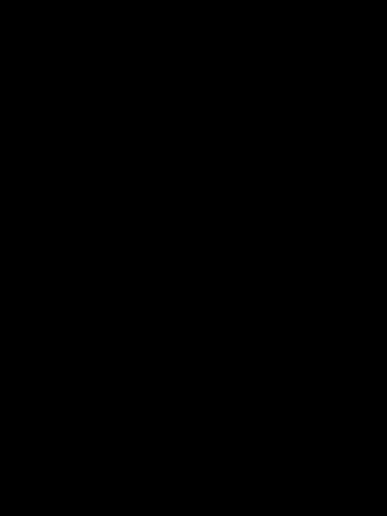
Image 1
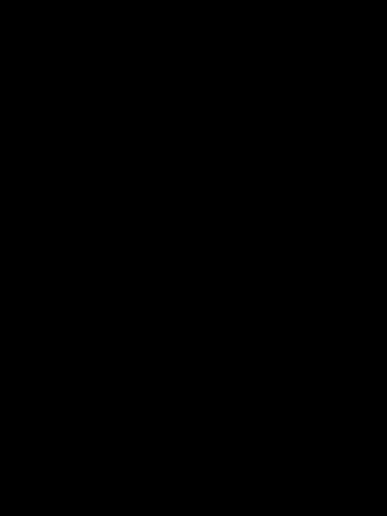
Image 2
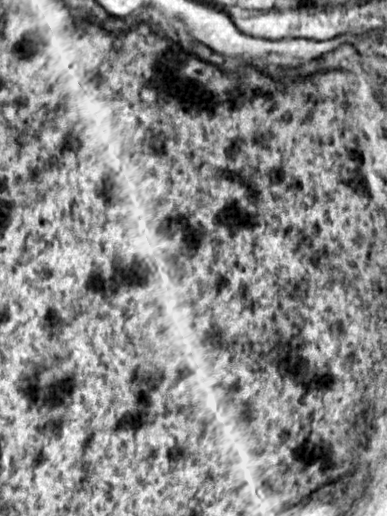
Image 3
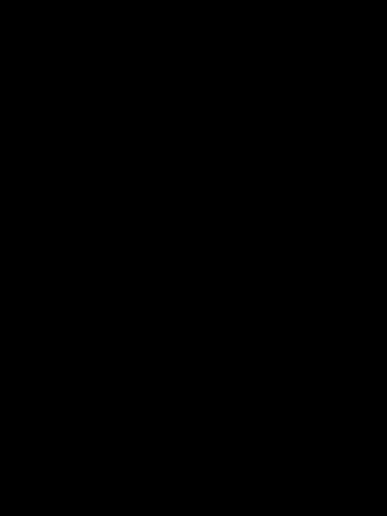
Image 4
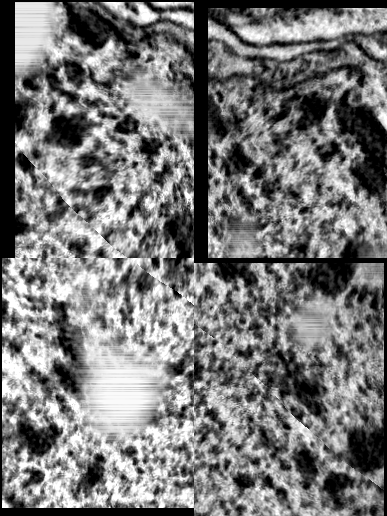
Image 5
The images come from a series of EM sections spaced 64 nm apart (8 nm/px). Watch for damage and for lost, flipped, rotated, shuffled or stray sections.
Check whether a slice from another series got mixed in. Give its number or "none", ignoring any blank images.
none

